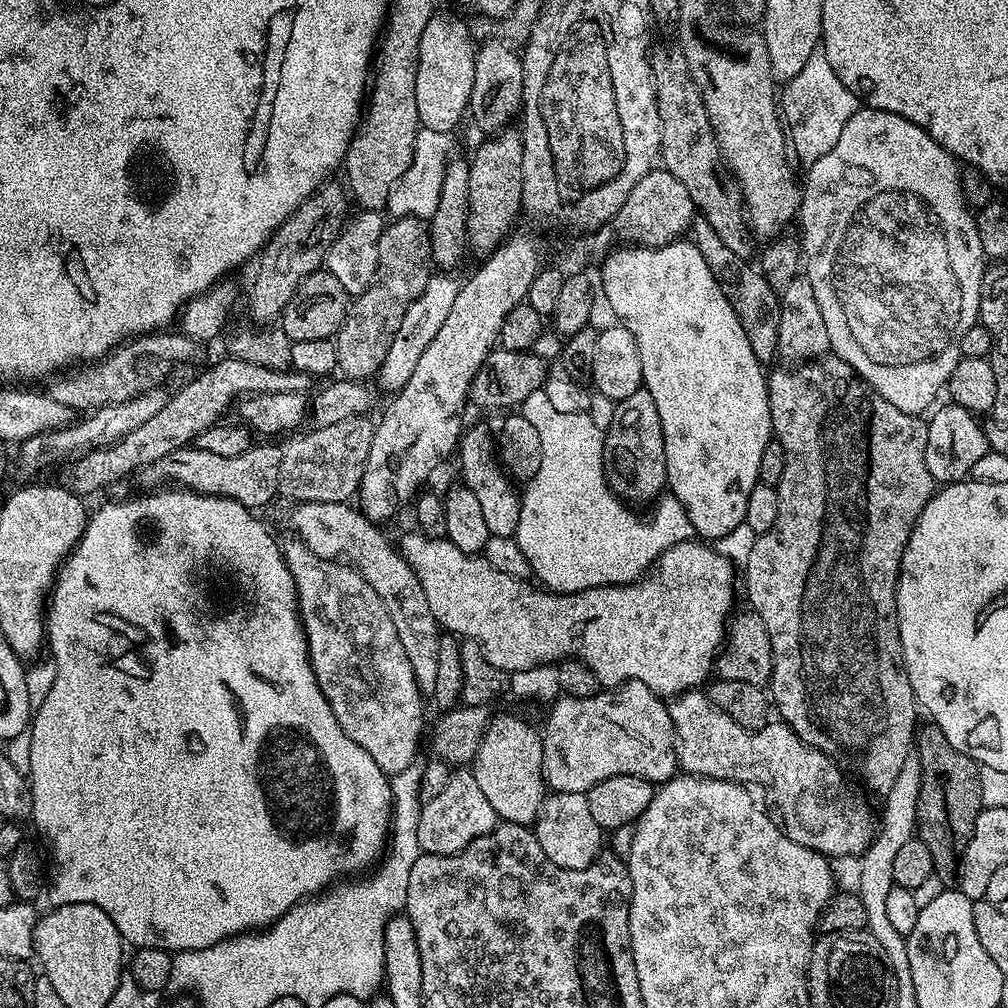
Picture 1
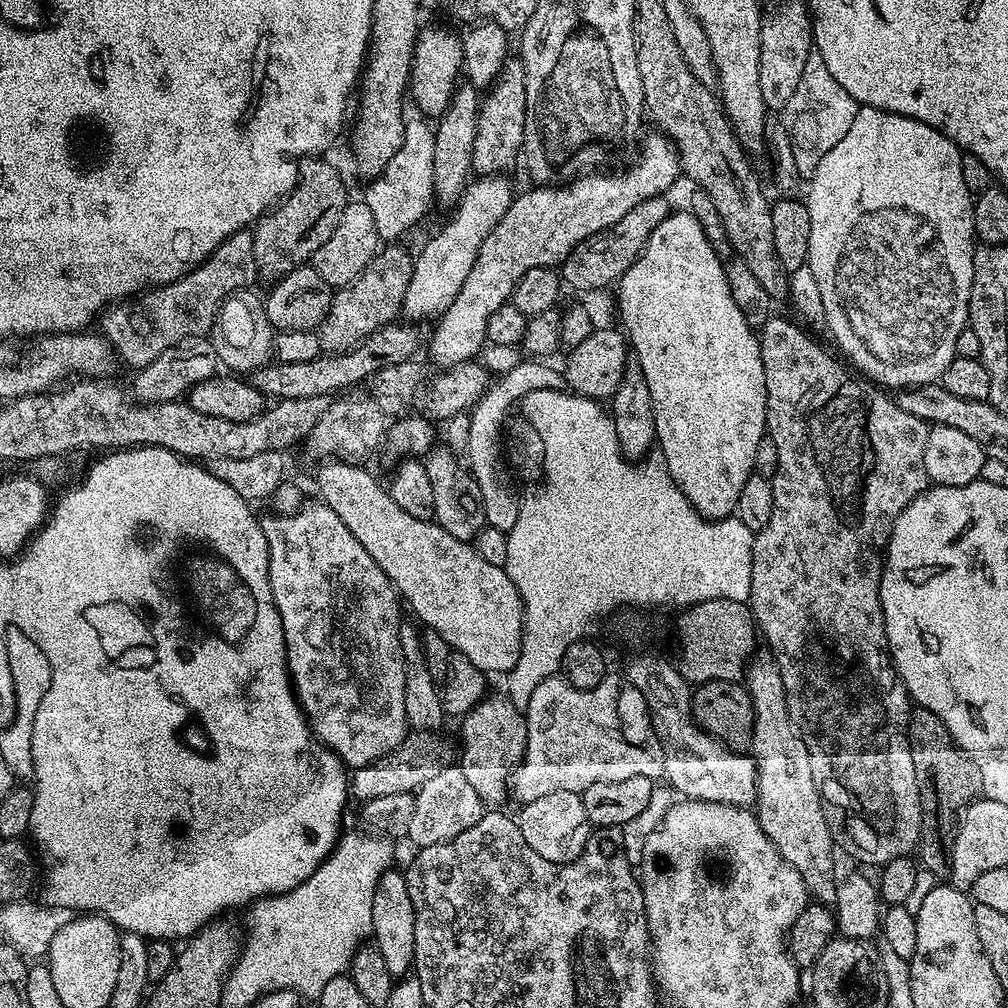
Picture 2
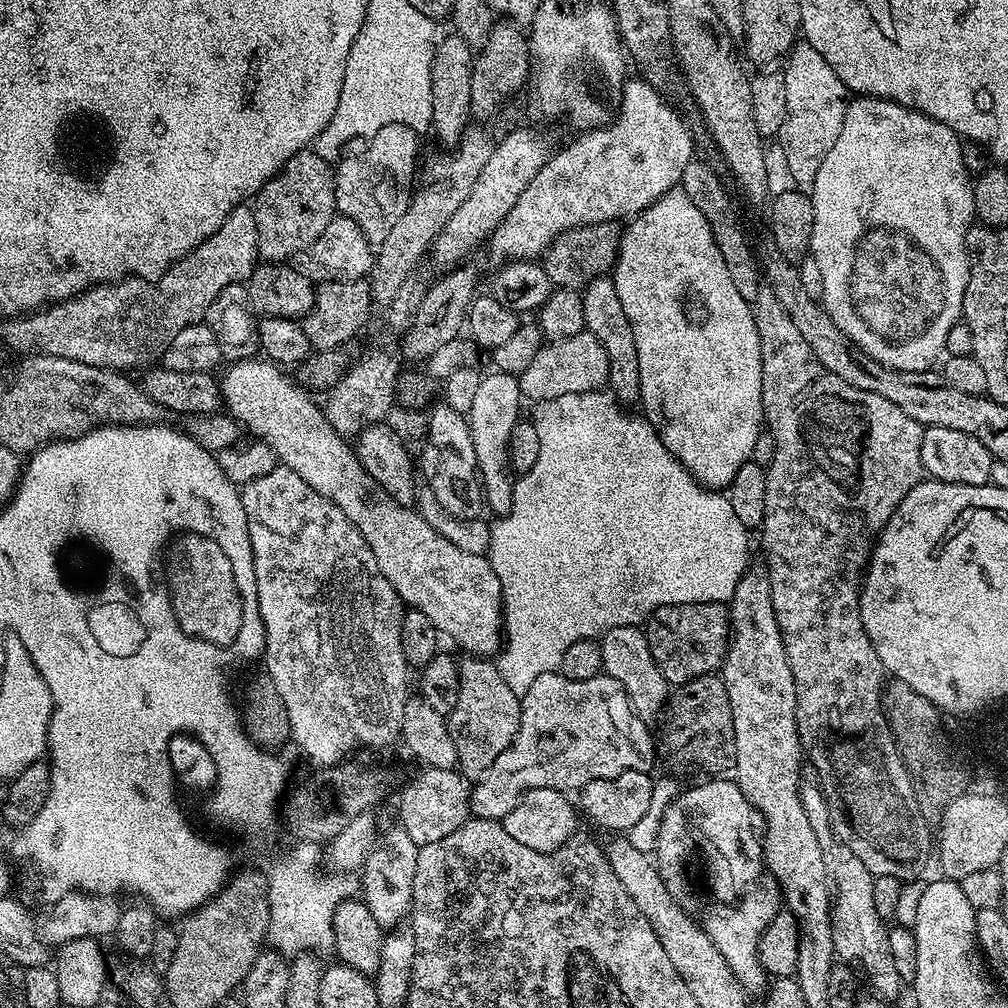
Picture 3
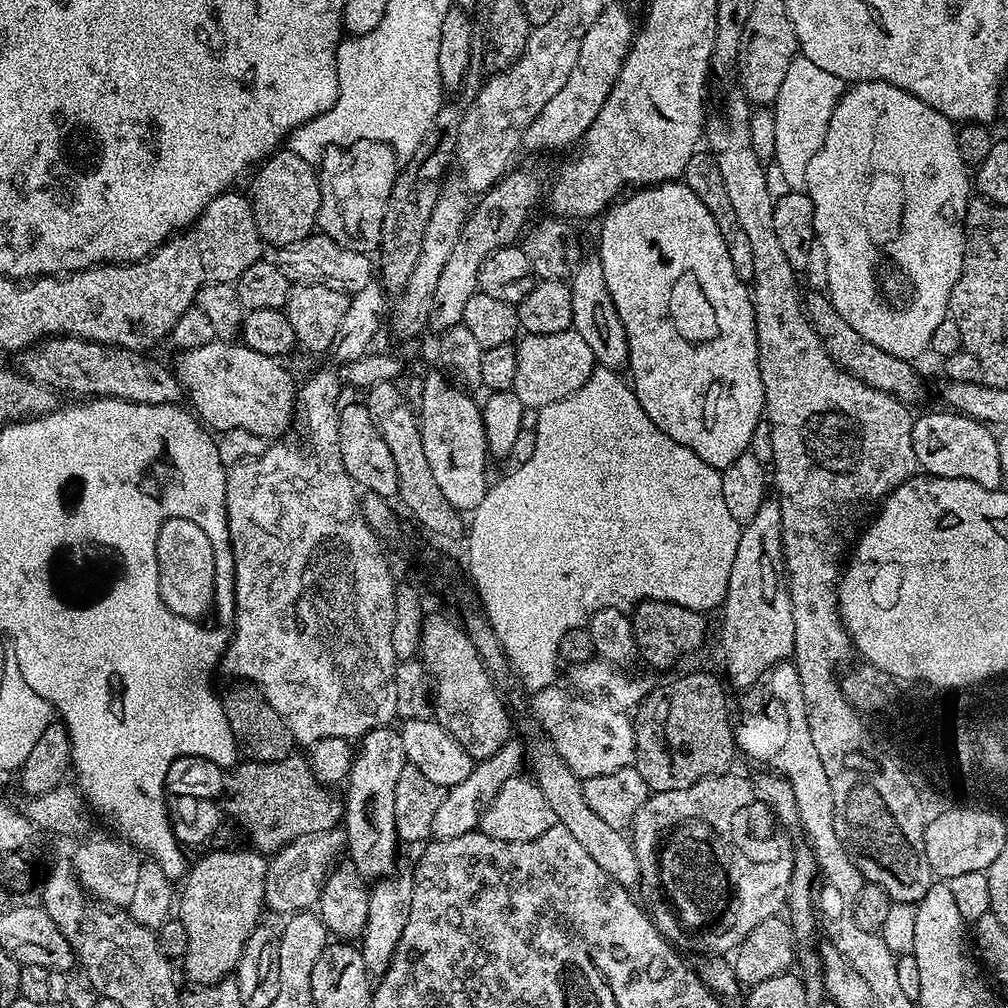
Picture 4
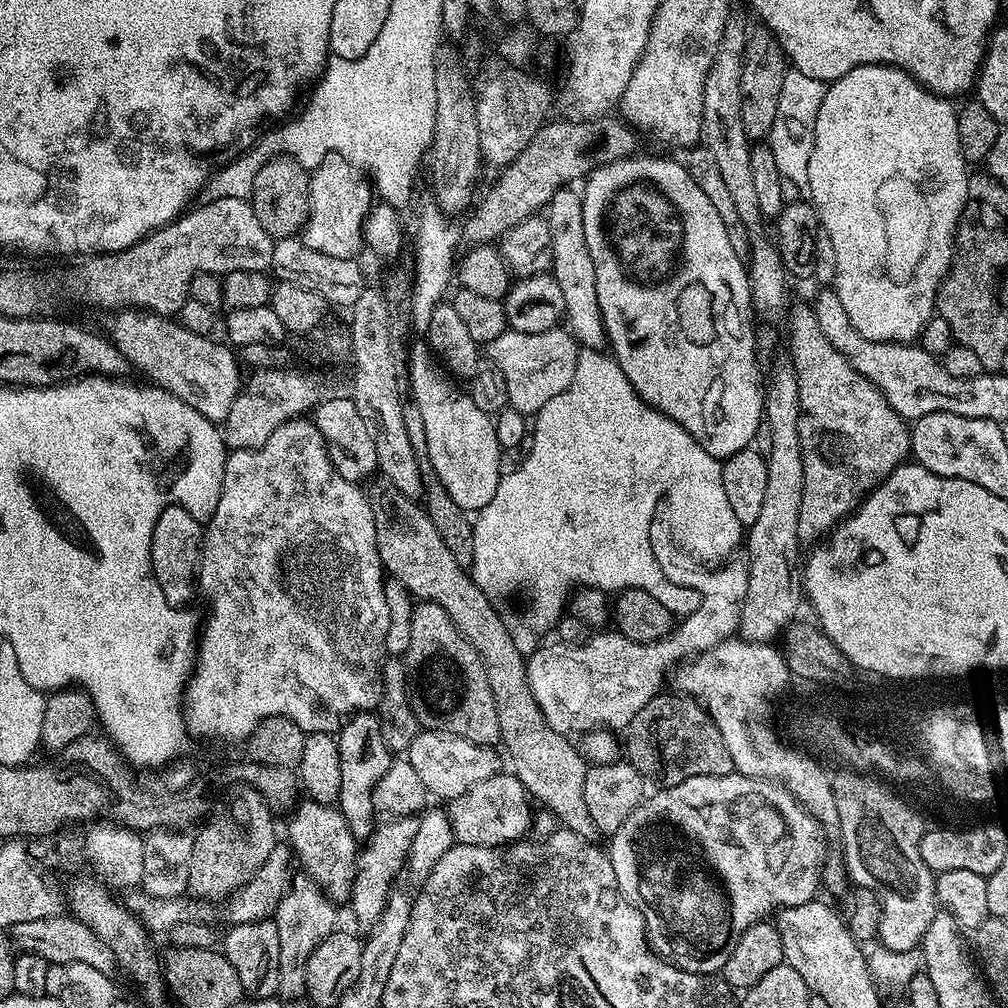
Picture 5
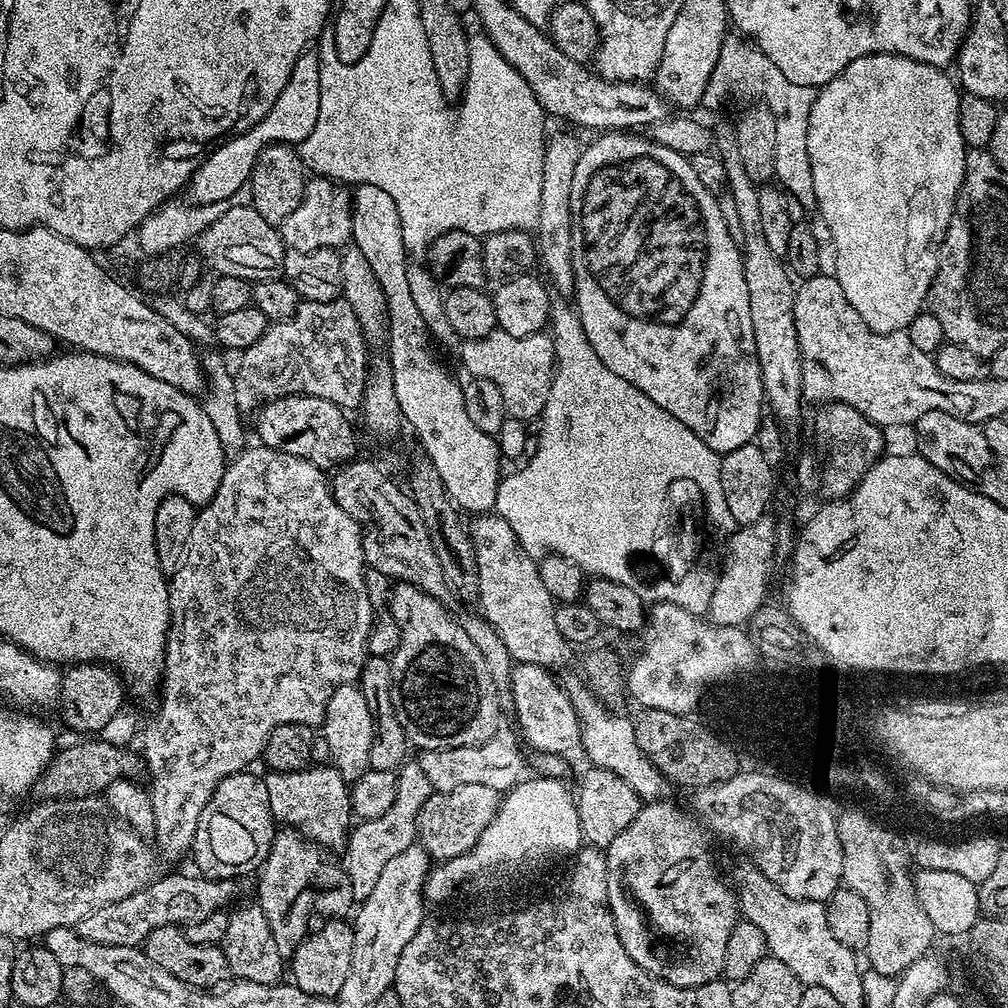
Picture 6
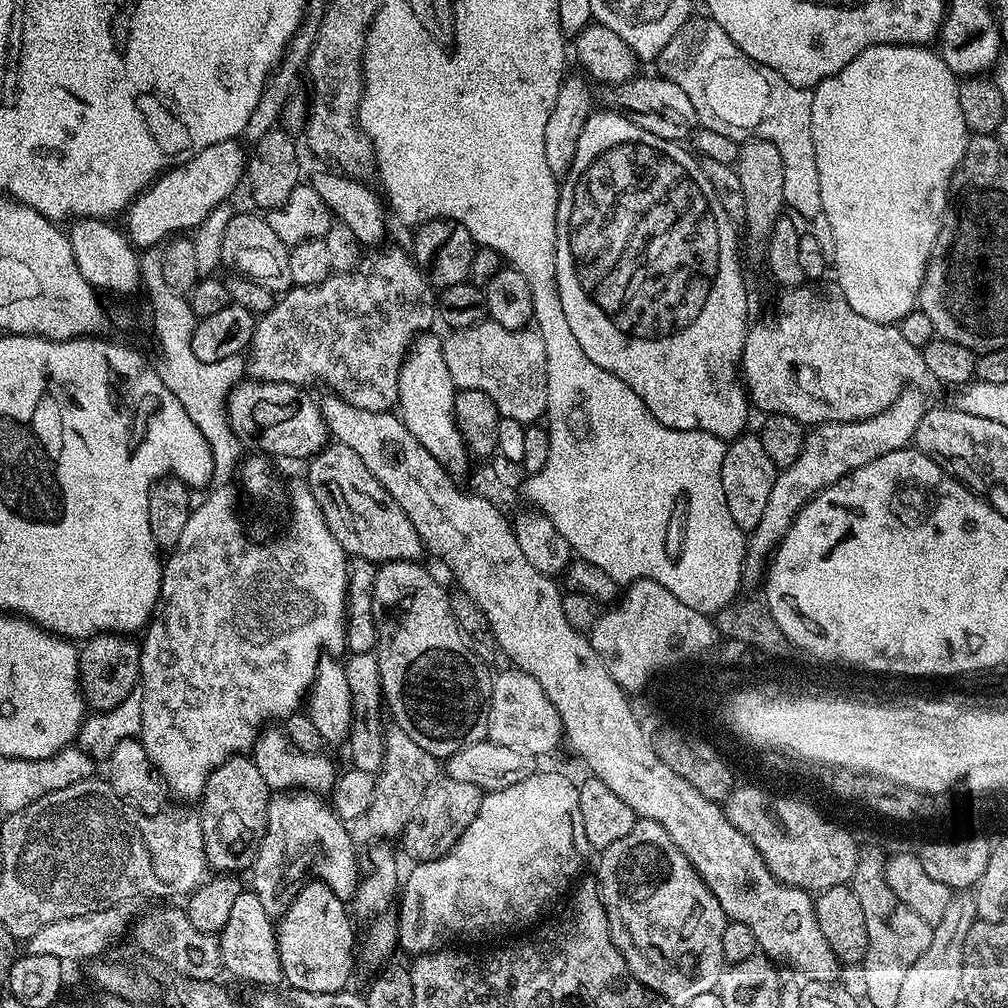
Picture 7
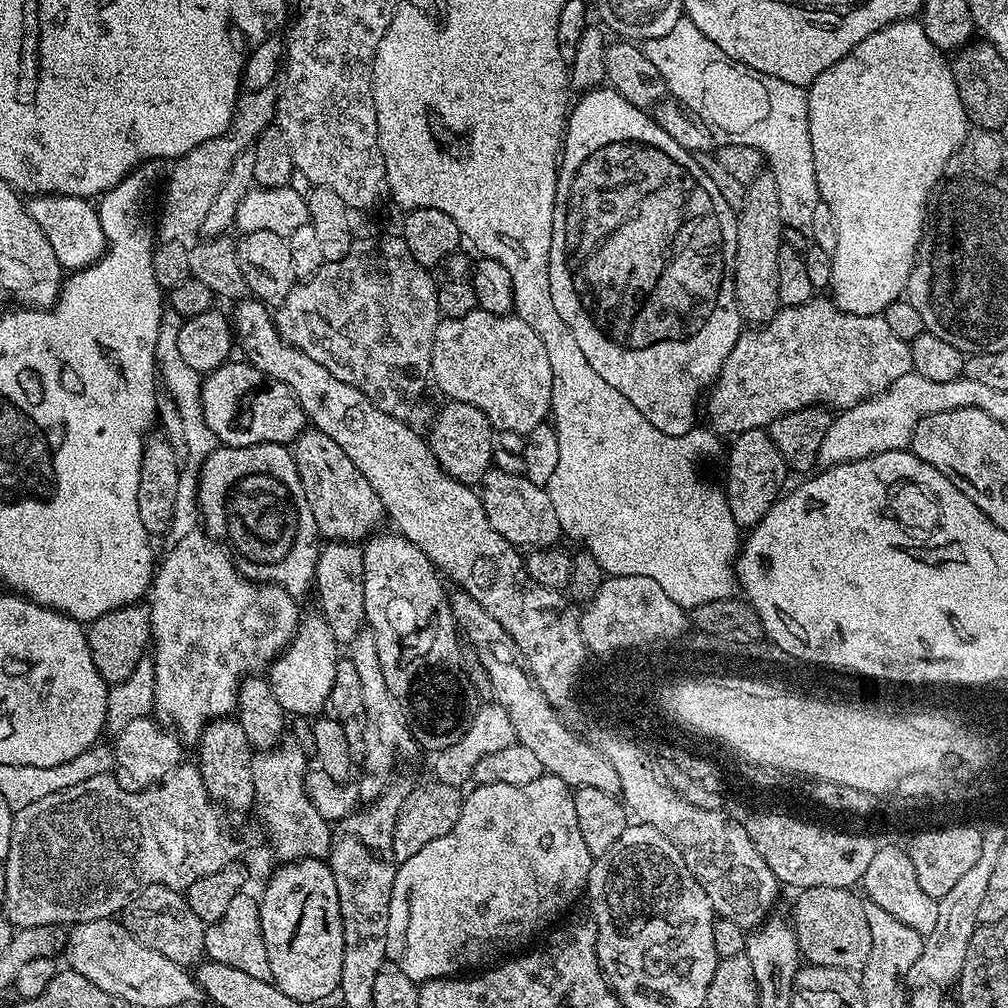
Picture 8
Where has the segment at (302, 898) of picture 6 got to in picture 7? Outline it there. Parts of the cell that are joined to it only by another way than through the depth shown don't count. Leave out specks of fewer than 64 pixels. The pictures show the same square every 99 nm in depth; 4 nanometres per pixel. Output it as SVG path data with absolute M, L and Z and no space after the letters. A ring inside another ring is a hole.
M280 790L268 801L266 830L250 865L250 891L262 902L266 914L274 918L284 915L288 903L309 877L330 886L342 901L351 901L356 893L361 873L354 837L349 825L320 800L317 793L307 790Z

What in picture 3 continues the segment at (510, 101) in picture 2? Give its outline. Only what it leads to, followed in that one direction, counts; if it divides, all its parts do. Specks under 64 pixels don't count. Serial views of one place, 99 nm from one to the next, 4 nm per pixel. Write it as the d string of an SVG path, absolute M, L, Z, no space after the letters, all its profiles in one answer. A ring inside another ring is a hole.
M496 22L489 34L489 40L479 49L472 66L470 102L473 117L492 116L511 96L518 95L523 88L525 91L531 70L527 35L511 22Z

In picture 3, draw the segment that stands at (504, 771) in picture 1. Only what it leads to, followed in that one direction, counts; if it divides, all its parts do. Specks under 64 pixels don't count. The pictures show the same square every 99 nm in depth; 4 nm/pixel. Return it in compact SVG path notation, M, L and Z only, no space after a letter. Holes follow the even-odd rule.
M465 655L459 661L460 685L452 712L446 717L450 738L454 738L456 763L469 781L475 782L514 742L520 725L521 697L506 686L502 674L491 659Z

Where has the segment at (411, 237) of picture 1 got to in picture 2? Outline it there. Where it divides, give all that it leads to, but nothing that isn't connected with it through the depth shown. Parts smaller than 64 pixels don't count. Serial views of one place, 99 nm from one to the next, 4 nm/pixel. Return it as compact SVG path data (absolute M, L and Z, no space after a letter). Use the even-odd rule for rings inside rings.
M392 242L381 247L364 273L353 284L347 284L333 295L330 310L318 329L320 346L325 353L348 352L401 315L403 299L410 285L414 256L400 246Z

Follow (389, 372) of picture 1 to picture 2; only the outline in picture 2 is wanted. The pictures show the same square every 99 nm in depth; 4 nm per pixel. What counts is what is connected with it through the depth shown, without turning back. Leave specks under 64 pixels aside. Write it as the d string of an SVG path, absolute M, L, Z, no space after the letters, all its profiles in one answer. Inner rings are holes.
M505 175L480 176L469 181L463 194L457 200L452 218L423 246L420 252L417 251L413 261L410 278L410 285L406 290L406 298L403 299L401 313L410 322L424 320L426 318L439 317L447 310L450 303L457 297L458 291L466 282L466 277L470 274L470 269L474 266L474 261L478 258L478 252L482 248L482 242L493 230L494 226L501 221L514 199L511 184L506 180Z

